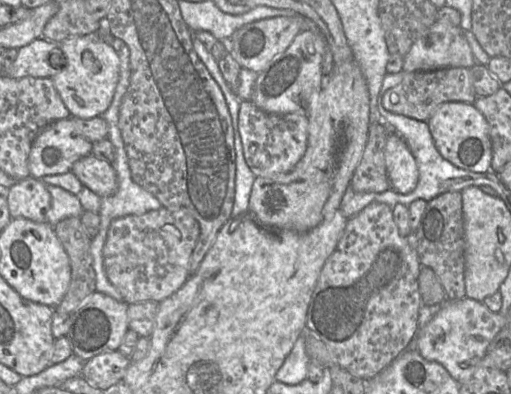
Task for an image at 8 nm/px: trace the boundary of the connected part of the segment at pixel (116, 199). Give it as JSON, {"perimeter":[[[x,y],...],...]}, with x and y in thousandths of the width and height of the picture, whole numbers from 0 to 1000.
{"perimeter":[[[245,109],[241,112],[237,127],[231,132],[231,140],[235,147],[233,206],[225,228],[219,261],[215,272],[207,279],[207,284],[204,284],[204,289],[200,292],[202,302],[211,315],[211,350],[225,373],[225,404],[217,416],[221,419],[229,442],[231,477],[221,495],[207,503],[200,503],[198,528],[194,536],[196,546],[194,589],[188,602],[180,604],[178,637],[182,647],[182,680],[188,695],[188,739],[213,749],[219,756],[227,759],[229,764],[243,764],[237,744],[213,713],[204,680],[202,629],[209,609],[213,579],[217,574],[217,566],[229,553],[252,546],[278,546],[288,538],[313,530],[317,525],[317,518],[299,492],[295,492],[294,487],[278,477],[274,470],[270,470],[258,452],[247,373],[233,325],[233,282],[241,246],[247,239],[252,221],[254,185],[256,185],[254,127]]]}

